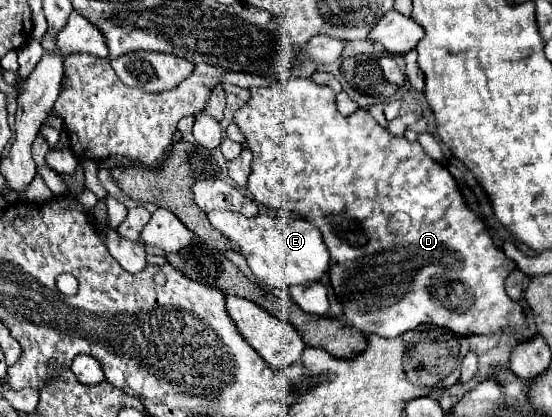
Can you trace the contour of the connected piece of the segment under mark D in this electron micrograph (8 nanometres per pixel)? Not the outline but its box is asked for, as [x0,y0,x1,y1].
[234,79,526,339]

